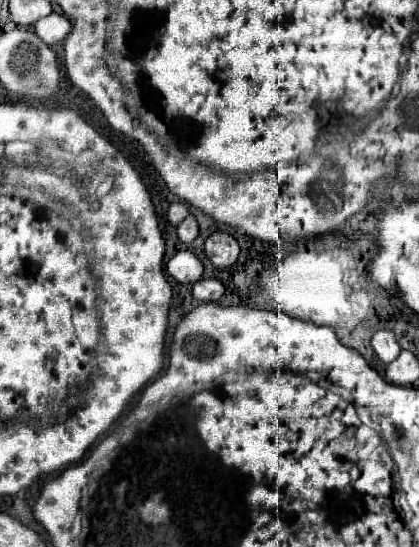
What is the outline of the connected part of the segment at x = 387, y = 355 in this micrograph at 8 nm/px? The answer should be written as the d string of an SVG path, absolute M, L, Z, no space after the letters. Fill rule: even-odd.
M378 330L374 336L372 336L372 348L376 352L376 356L388 364L392 362L398 354L400 354L400 346L396 342L396 336L392 330Z

